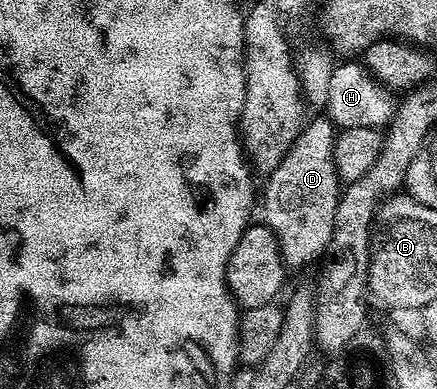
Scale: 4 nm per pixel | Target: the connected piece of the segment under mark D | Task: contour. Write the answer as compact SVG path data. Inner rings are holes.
M322 115L315 117L308 127L304 127L296 143L292 143L282 162L268 175L266 209L270 212L270 230L282 246L283 258L291 259L298 253L302 265L310 265L314 260L317 262L330 247L340 196L334 162L335 136L336 126L329 119ZM294 213L298 213L298 221L290 221Z

